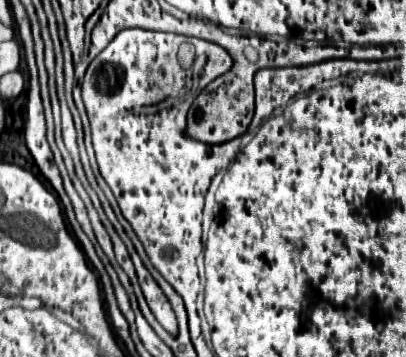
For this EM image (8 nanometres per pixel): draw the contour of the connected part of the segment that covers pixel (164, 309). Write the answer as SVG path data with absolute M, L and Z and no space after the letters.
M132 255L132 261L134 261L134 267L136 267L136 275L138 275L138 281L140 281L140 289L150 305L150 311L154 313L154 317L158 319L158 323L170 333L170 335L176 335L178 333L178 325L176 325L176 315L168 303L168 299L164 297L162 289L158 287L158 283L152 279L152 275L146 271L146 267L142 265L140 257L138 255Z

